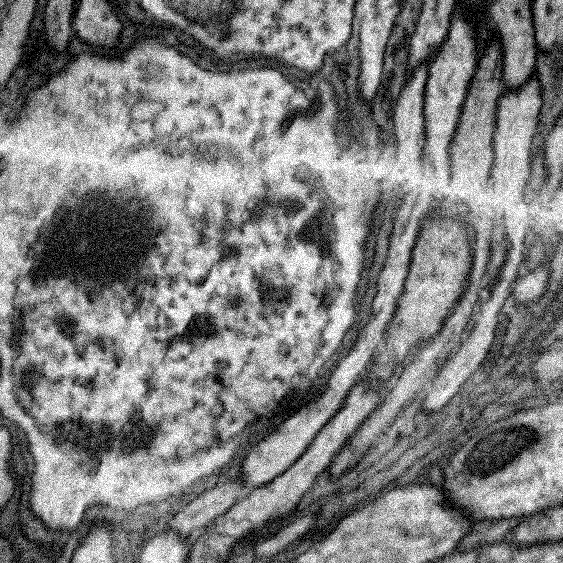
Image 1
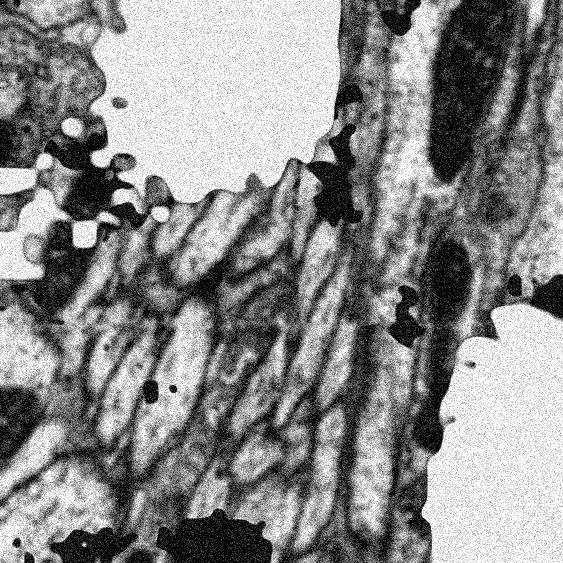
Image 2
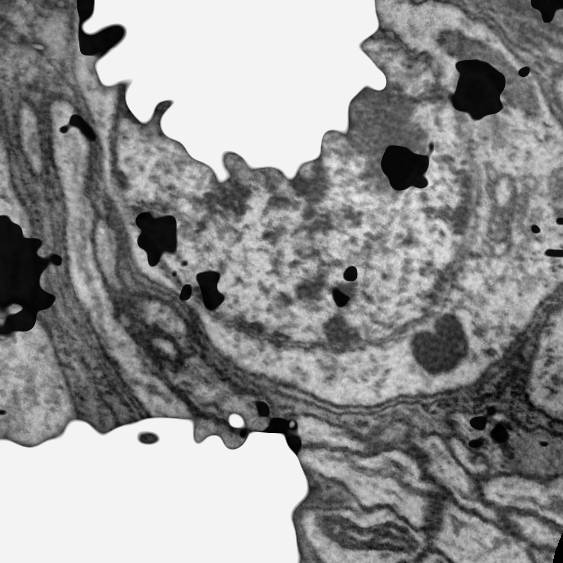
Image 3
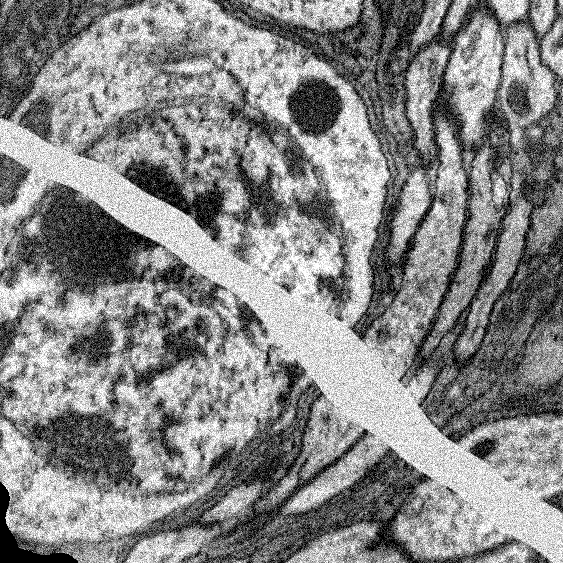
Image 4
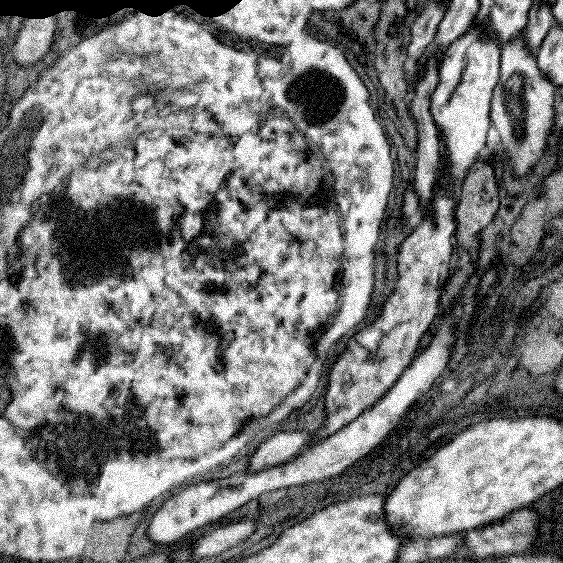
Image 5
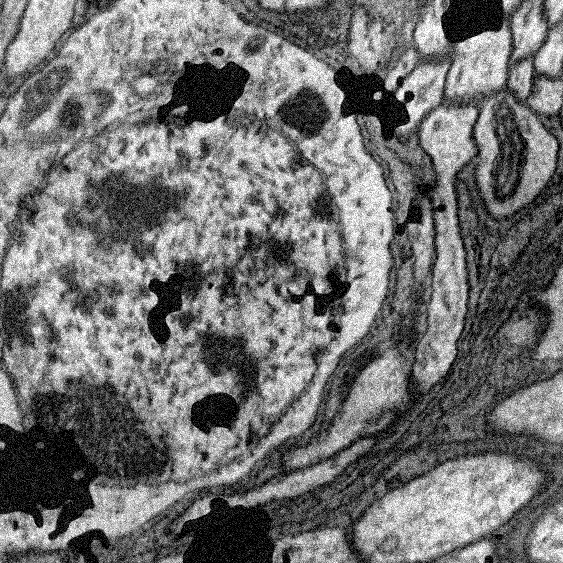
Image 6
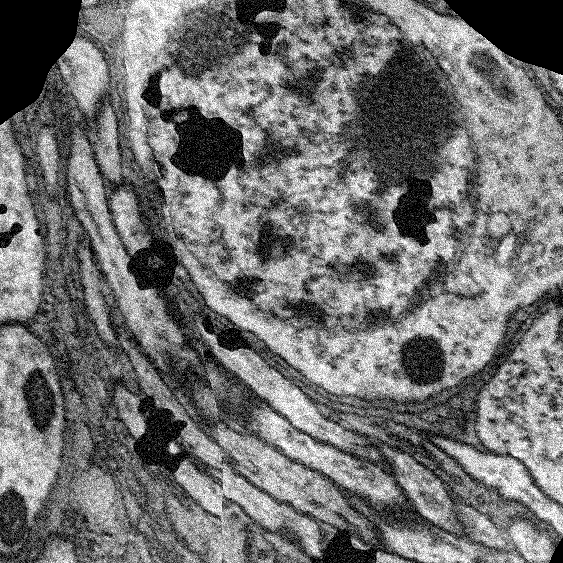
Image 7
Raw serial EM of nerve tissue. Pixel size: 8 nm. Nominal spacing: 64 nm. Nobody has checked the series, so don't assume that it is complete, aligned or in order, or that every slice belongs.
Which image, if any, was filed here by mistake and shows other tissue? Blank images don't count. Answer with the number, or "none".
2

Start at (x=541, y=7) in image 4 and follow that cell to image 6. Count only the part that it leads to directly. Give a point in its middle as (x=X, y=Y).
(x=521, y=76)

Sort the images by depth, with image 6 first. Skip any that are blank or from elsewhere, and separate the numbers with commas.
6, 3, 5, 4, 7, 1

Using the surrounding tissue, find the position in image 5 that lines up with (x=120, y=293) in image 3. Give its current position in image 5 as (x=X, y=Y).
(x=337, y=418)

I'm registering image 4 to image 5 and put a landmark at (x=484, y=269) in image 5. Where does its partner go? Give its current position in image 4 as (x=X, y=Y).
(x=495, y=261)

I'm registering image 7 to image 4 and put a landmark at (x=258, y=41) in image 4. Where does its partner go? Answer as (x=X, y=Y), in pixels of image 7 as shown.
(x=502, y=330)

